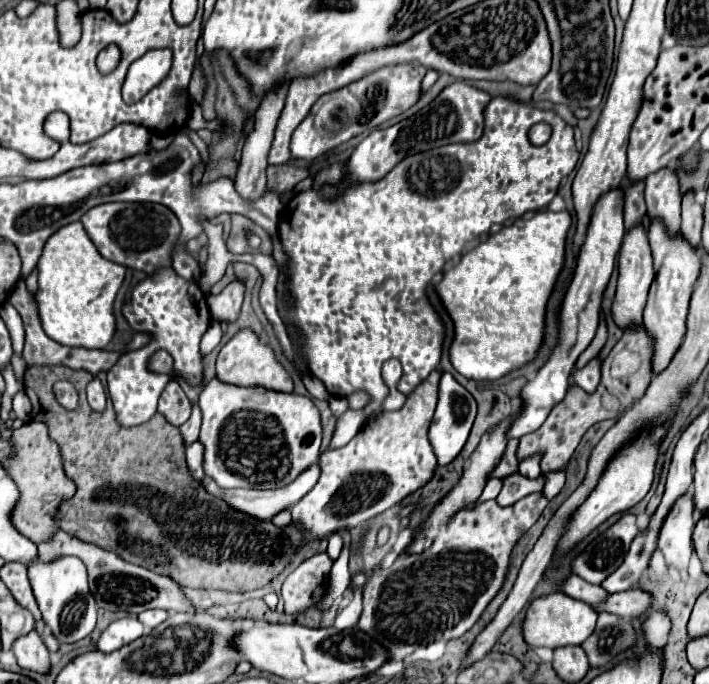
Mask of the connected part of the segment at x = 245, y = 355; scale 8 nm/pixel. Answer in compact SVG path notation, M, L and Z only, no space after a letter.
M239 330L219 352L217 356L217 378L229 384L239 384L239 386L265 386L269 390L283 390L283 392L293 392L293 378L291 374L283 368L283 364L277 360L273 348L265 342L259 340L259 336L251 330Z

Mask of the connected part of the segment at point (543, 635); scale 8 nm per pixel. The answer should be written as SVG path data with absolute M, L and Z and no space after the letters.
M551 594L551 596L537 598L531 604L525 624L523 624L523 634L531 648L547 646L547 648L555 650L561 646L581 646L585 642L585 638L593 634L597 616L599 614L581 600L575 600L567 594Z

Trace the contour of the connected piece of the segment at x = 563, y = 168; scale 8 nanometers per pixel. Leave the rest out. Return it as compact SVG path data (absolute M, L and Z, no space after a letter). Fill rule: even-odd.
M493 98L489 104L487 104L487 110L485 110L485 128L483 128L483 136L475 142L465 142L465 144L447 144L447 146L441 146L441 148L435 148L435 150L429 150L429 152L419 152L419 154L413 154L409 158L405 158L403 162L399 162L383 180L379 182L373 182L373 184L359 184L359 186L353 186L347 190L347 194L343 198L337 198L335 202L327 202L323 200L317 190L321 184L337 184L337 172L345 172L345 164L333 164L325 170L321 170L317 176L315 176L315 186L307 192L301 192L301 194L295 194L291 198L289 204L285 204L283 208L283 214L281 214L281 222L279 222L279 234L281 234L281 240L283 240L283 248L285 252L289 254L289 282L291 282L291 292L295 296L295 308L291 312L285 312L281 310L281 316L285 320L293 320L305 334L305 354L307 354L307 360L309 360L309 370L313 376L317 376L319 380L325 382L327 390L333 394L333 396L349 396L357 390L361 392L367 392L371 396L371 402L363 408L365 419L379 414L383 414L383 402L385 398L389 396L389 388L387 384L383 382L381 378L381 366L385 360L389 358L397 358L401 360L403 364L403 378L399 380L399 386L397 390L403 392L405 396L411 394L411 390L415 390L415 386L419 386L429 374L431 370L437 368L437 364L441 362L441 354L443 354L443 342L445 342L445 324L443 324L443 318L439 316L439 312L431 306L429 298L427 298L427 286L431 282L431 278L435 276L435 272L441 272L443 266L465 252L467 244L473 244L475 240L479 240L481 234L489 234L491 226L501 226L505 224L509 218L519 218L523 216L525 212L531 212L531 210L541 210L545 208L557 194L557 188L559 188L559 182L563 176L567 176L575 164L579 160L579 152L575 148L575 140L573 140L573 128L563 122L555 112L551 110L539 110L535 106L525 106L525 104L517 104L517 102L509 102L505 98ZM539 122L545 122L553 128L553 134L551 134L551 140L543 146L533 146L529 142L529 128L539 124Z

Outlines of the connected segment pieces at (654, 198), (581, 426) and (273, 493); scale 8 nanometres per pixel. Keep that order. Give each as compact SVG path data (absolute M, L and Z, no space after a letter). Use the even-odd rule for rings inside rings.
M665 166L645 178L647 216L663 218L669 234L677 234L681 224L681 186L673 168Z
M643 324L635 326L635 330L625 330L623 338L619 340L619 344L613 348L613 352L605 358L603 366L601 366L601 382L597 386L595 392L585 392L583 388L579 388L577 384L569 386L567 390L567 396L563 398L563 402L559 406L555 406L549 414L549 418L545 420L545 424L523 436L519 440L519 450L517 450L517 458L519 462L529 458L529 456L535 456L539 454L541 456L541 470L543 472L551 472L551 470L559 470L563 466L567 466L569 458L573 456L575 448L579 446L581 442L581 436L595 424L595 422L601 422L601 420L607 420L607 418L615 418L617 414L621 414L627 406L631 406L637 398L641 398L647 390L647 386L651 384L651 378L655 376L655 372L651 370L651 338L647 338L647 330L643 330ZM619 350L633 350L637 352L639 356L643 356L643 362L637 370L637 374L633 376L627 376L627 378L613 378L611 376L611 360L613 356L619 352ZM611 394L619 400L619 404L611 404Z
M317 464L311 466L311 470L305 470L295 482L291 482L285 488L277 490L223 490L223 500L227 500L235 510L241 510L249 516L257 516L263 520L271 520L273 514L277 514L283 508L291 508L295 502L299 502L319 480L319 468Z

